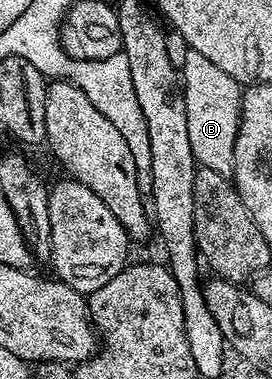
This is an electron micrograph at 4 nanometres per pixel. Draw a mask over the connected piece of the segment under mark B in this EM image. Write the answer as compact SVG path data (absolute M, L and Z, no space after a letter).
M188 49L181 69L181 92L187 109L187 130L191 151L199 167L213 169L230 178L234 174L233 149L239 132L244 88L229 73L221 73L202 53Z

